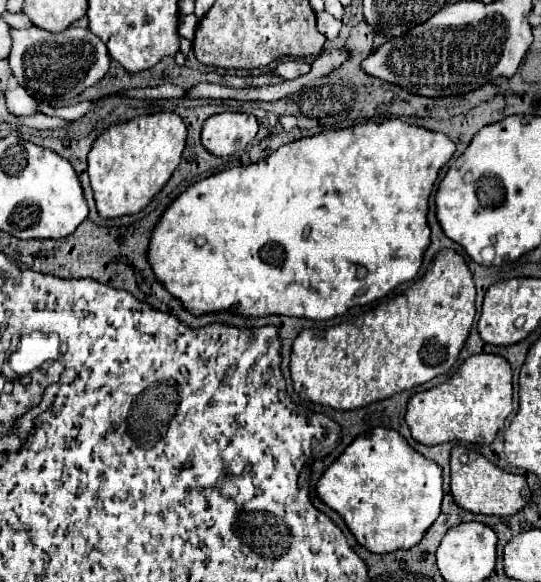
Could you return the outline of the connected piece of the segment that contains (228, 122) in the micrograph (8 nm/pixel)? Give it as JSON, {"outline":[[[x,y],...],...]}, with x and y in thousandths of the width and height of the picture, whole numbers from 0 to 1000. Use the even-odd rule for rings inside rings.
{"outline":[[[444,192],[396,196],[377,210],[373,247],[396,268],[425,268],[451,258],[477,227],[473,199]]]}

